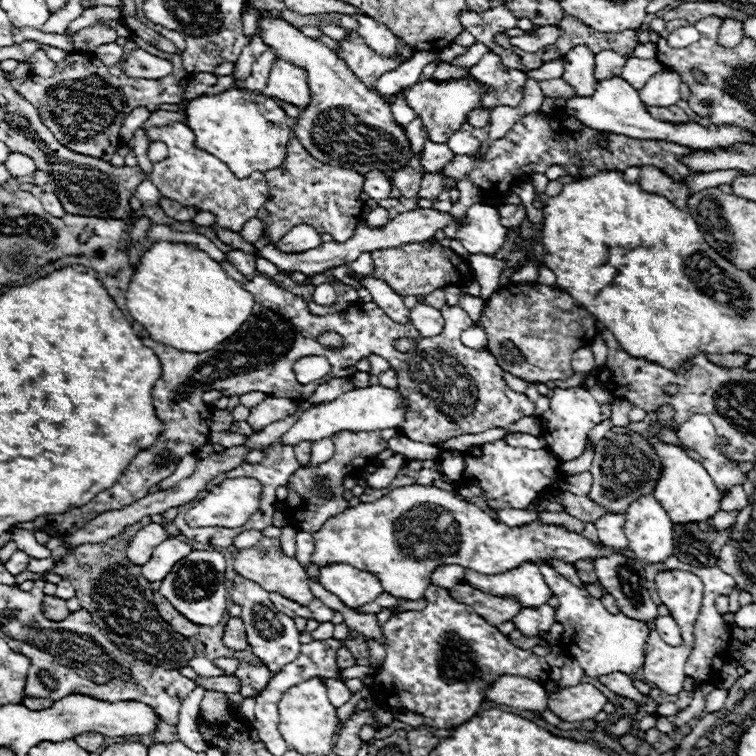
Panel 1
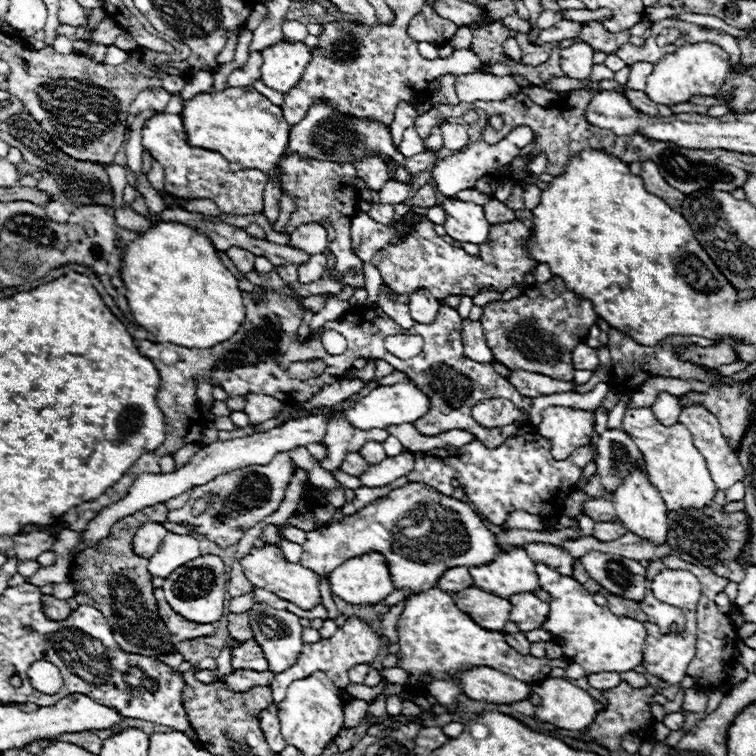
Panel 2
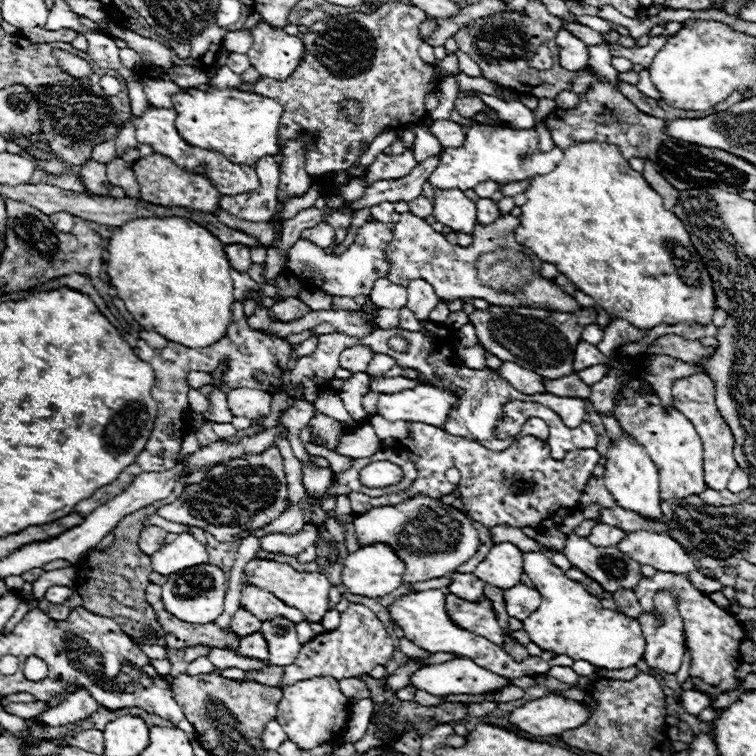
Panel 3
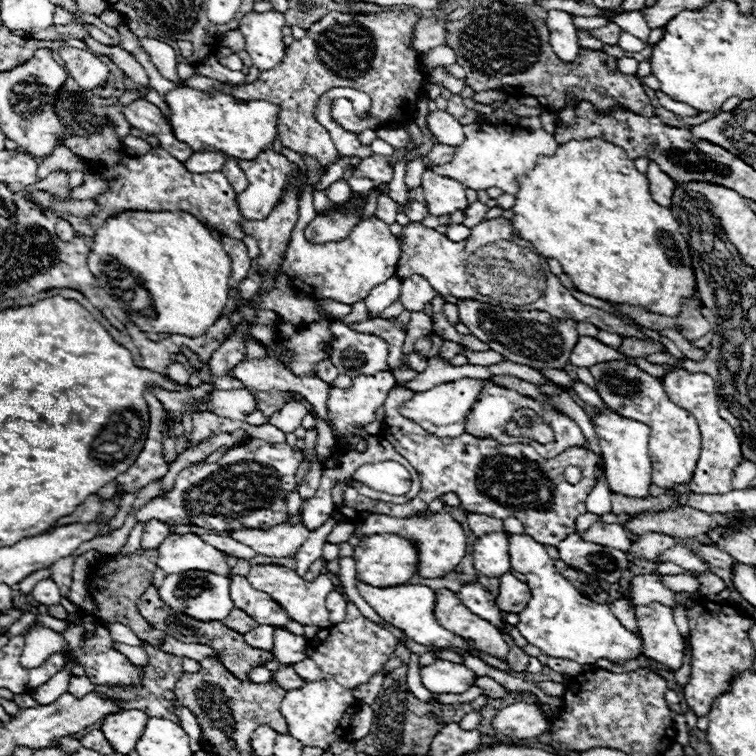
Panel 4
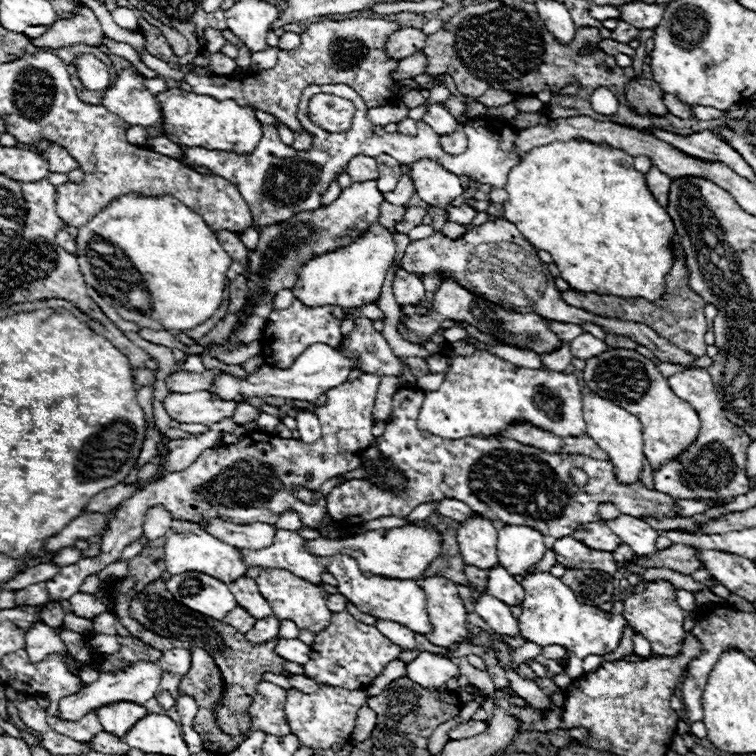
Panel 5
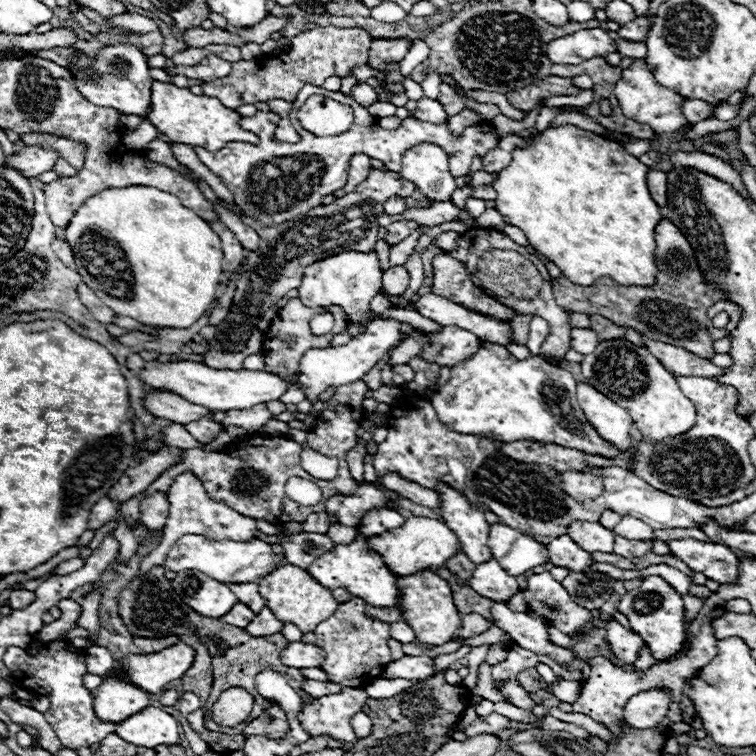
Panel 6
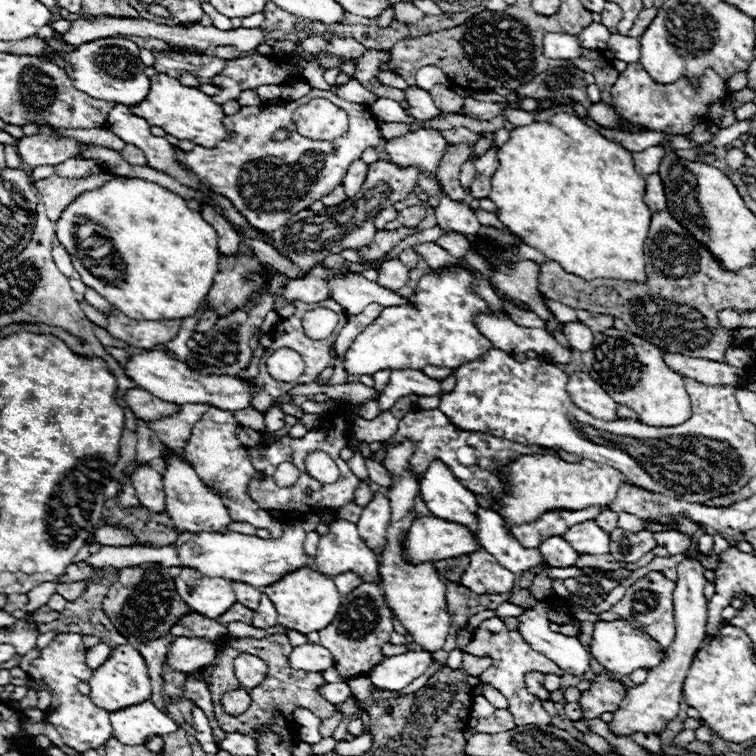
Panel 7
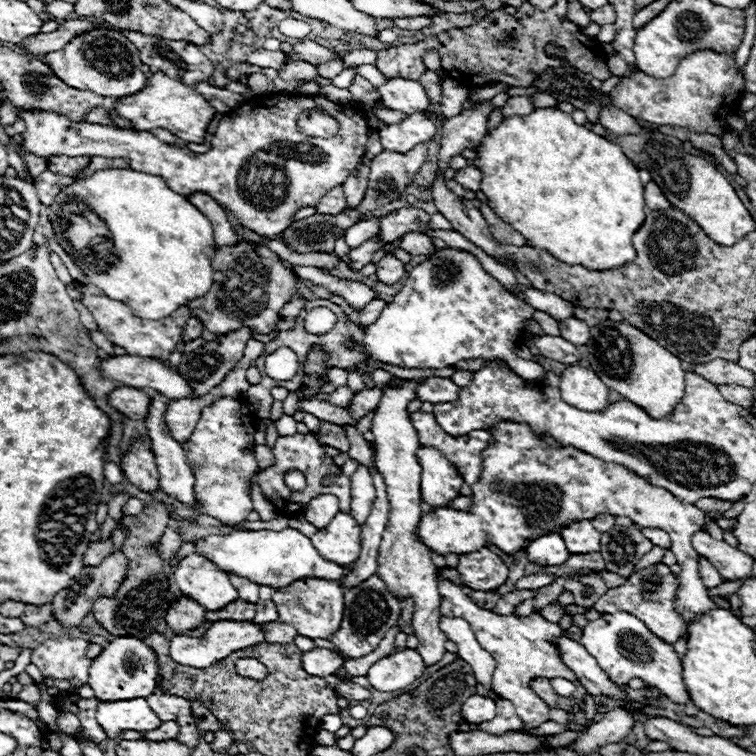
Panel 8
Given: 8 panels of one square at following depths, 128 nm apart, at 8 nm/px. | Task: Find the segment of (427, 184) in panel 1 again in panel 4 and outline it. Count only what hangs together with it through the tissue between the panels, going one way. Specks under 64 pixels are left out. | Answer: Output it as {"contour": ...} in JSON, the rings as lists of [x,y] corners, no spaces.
{"contour":[[[410,202],[406,206],[406,216],[410,218],[410,222],[422,222],[428,216],[428,208],[424,204],[418,202]]]}

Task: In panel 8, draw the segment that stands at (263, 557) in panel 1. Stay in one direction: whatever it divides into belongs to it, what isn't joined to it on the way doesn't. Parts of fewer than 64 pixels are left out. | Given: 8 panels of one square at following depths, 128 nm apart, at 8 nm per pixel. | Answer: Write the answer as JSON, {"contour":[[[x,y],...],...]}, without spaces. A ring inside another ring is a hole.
{"contour":[[[302,578],[290,586],[274,590],[274,604],[280,614],[278,622],[292,624],[300,636],[328,640],[340,630],[340,622],[344,616],[344,588],[334,580]],[[282,596],[290,596],[290,604],[282,604]]]}

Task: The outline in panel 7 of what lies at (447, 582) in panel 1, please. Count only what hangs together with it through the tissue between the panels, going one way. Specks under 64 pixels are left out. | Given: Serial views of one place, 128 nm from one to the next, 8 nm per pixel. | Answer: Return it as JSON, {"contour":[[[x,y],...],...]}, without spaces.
{"contour":[[[539,602],[526,610],[520,616],[518,630],[538,652],[542,652],[546,658],[554,660],[564,672],[572,676],[586,676],[590,672],[590,652],[586,646],[582,646],[576,638],[564,636],[560,632],[552,632],[548,626],[548,604]]]}

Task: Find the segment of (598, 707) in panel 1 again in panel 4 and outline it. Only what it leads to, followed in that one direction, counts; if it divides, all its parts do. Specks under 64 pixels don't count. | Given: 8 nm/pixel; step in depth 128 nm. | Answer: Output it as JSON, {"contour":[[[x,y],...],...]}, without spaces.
{"contour":[[[516,702],[500,708],[492,720],[492,728],[498,734],[512,738],[534,738],[548,730],[548,720],[536,704]]]}

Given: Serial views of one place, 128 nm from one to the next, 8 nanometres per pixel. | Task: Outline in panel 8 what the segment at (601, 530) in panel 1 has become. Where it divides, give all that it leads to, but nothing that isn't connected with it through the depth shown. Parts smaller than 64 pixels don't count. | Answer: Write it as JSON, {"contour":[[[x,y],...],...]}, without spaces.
{"contour":[[[590,520],[574,522],[560,532],[566,548],[570,554],[586,554],[586,552],[600,552],[600,532],[592,526]]]}

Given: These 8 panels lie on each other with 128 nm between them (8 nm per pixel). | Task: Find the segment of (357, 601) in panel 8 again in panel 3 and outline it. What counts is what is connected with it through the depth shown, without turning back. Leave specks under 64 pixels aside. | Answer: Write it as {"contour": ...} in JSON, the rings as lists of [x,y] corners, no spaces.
{"contour":[[[350,604],[344,610],[342,622],[336,630],[318,634],[302,646],[298,660],[284,670],[284,684],[294,684],[298,680],[308,680],[316,676],[332,676],[334,680],[366,676],[372,672],[372,668],[384,666],[392,658],[394,650],[394,638],[386,632],[376,614],[362,604]]]}

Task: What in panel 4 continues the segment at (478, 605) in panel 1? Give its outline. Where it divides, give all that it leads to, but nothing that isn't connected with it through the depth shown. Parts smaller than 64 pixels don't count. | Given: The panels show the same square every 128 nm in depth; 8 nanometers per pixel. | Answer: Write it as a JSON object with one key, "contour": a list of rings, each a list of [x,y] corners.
{"contour":[[[448,588],[436,590],[434,618],[448,632],[458,634],[460,638],[472,640],[474,646],[480,652],[486,652],[486,654],[490,654],[490,656],[506,662],[506,656],[508,656],[510,648],[504,642],[502,632],[498,628],[494,628],[488,620],[482,620],[476,614],[472,614],[458,600],[458,596],[452,590],[448,590]]]}

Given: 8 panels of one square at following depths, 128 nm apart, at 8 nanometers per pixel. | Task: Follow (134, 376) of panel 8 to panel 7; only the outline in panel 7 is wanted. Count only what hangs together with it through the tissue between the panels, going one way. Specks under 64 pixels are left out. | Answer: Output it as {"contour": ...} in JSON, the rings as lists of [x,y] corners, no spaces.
{"contour":[[[152,350],[138,356],[132,356],[124,364],[126,374],[146,392],[162,398],[164,402],[172,404],[188,404],[188,402],[206,402],[216,408],[226,410],[242,410],[250,406],[250,386],[234,376],[200,376],[194,374],[188,366],[178,360],[166,356],[166,352]]]}

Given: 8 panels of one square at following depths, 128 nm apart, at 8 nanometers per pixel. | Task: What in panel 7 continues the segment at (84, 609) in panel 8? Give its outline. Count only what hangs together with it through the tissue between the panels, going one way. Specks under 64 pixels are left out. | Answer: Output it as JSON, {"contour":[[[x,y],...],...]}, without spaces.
{"contour":[[[86,580],[68,582],[68,584],[58,584],[58,586],[56,586],[56,594],[60,594],[66,602],[74,602],[76,598],[82,596],[84,590],[86,590]]]}

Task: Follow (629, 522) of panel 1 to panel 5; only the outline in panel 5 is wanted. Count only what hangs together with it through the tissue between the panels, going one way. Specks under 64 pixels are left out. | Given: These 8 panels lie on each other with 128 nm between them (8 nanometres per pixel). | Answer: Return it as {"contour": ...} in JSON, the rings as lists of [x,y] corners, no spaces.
{"contour":[[[594,392],[582,396],[582,408],[584,408],[584,420],[586,420],[586,432],[588,436],[610,456],[610,462],[614,464],[618,472],[618,480],[630,482],[638,480],[638,474],[642,470],[644,460],[644,442],[642,442],[642,424],[636,416],[626,412],[624,408],[618,408],[616,404],[610,404],[610,400],[596,396]]]}

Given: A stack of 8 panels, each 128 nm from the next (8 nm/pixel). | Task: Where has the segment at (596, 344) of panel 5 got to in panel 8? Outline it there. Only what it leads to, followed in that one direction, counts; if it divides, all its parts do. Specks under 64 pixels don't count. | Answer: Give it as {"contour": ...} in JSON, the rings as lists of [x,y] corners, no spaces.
{"contour":[[[574,316],[558,322],[558,328],[560,328],[560,336],[566,338],[566,340],[570,340],[576,346],[586,344],[590,340],[590,326],[584,324],[582,320],[574,318]]]}

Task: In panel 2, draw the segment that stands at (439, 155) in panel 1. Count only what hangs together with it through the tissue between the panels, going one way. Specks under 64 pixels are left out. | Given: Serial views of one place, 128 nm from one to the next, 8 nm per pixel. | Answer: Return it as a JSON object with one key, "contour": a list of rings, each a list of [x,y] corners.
{"contour":[[[420,152],[416,156],[410,156],[404,160],[404,168],[410,172],[410,174],[418,174],[422,170],[428,170],[430,164],[434,162],[434,152]]]}

